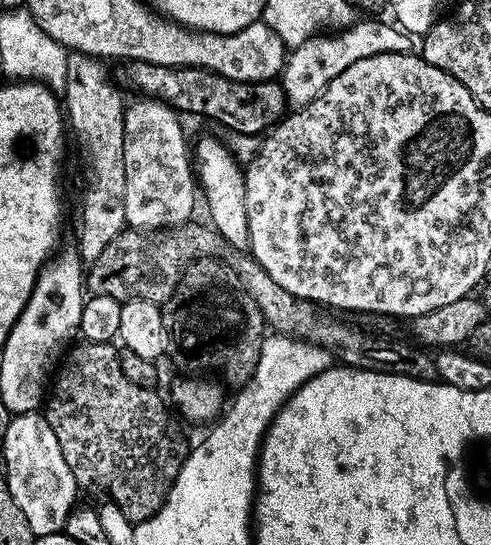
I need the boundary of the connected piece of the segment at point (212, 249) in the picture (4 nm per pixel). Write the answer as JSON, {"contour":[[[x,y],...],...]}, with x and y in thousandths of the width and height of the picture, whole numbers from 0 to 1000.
{"contour":[[[393,402],[336,428],[255,418],[253,426],[240,431],[240,439],[232,439],[232,446],[216,453],[216,461],[208,461],[208,468],[200,468],[200,475],[191,475],[177,488],[177,536],[222,543],[246,556],[273,549],[332,556],[346,549],[389,479],[403,479],[411,472],[446,475],[464,488],[487,528],[497,532],[507,549],[521,554],[525,571],[538,582],[540,598],[556,613],[629,626],[631,631],[674,648],[690,668],[709,670],[717,677],[827,688],[853,699],[890,697],[888,666],[870,639],[849,637],[845,631],[813,633],[811,628],[788,626],[782,618],[756,618],[733,604],[715,604],[705,591],[684,583],[690,580],[662,571],[637,552],[595,545],[587,534],[566,527],[566,519],[558,519],[558,512],[550,512],[550,505],[542,505],[538,492],[503,462],[466,450],[430,411],[405,413],[403,406]]]}

